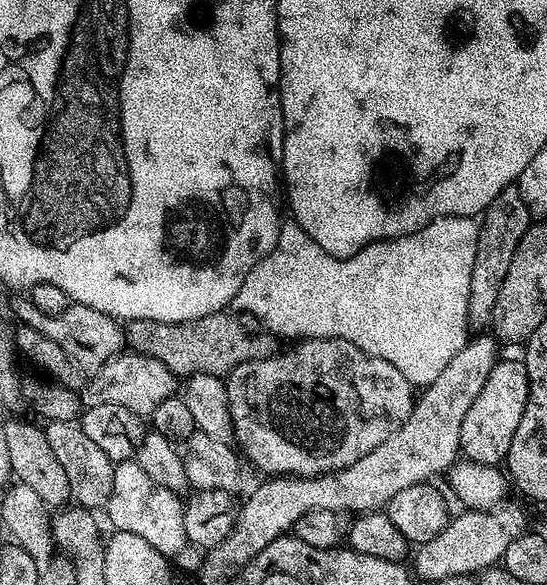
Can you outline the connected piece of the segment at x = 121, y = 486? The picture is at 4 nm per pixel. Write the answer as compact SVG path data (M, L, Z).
M134 461L115 464L113 492L110 493L106 506L108 519L113 523L116 531L134 533L134 537L142 537L146 545L158 549L166 557L180 555L189 550L190 544L186 535L186 521L184 520L185 500L181 496L162 489L149 475L142 470L142 465Z

